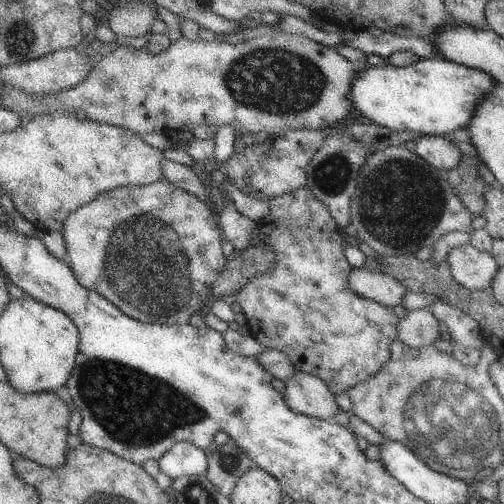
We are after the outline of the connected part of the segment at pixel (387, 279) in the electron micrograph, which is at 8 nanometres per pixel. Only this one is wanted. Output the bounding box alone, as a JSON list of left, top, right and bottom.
[349,267,408,308]

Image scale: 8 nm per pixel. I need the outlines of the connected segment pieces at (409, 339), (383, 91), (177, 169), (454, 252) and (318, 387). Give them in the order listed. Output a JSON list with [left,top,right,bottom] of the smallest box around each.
[[396,308,441,347],[352,56,496,137],[162,159,212,202],[446,245,498,291],[282,370,339,421]]

